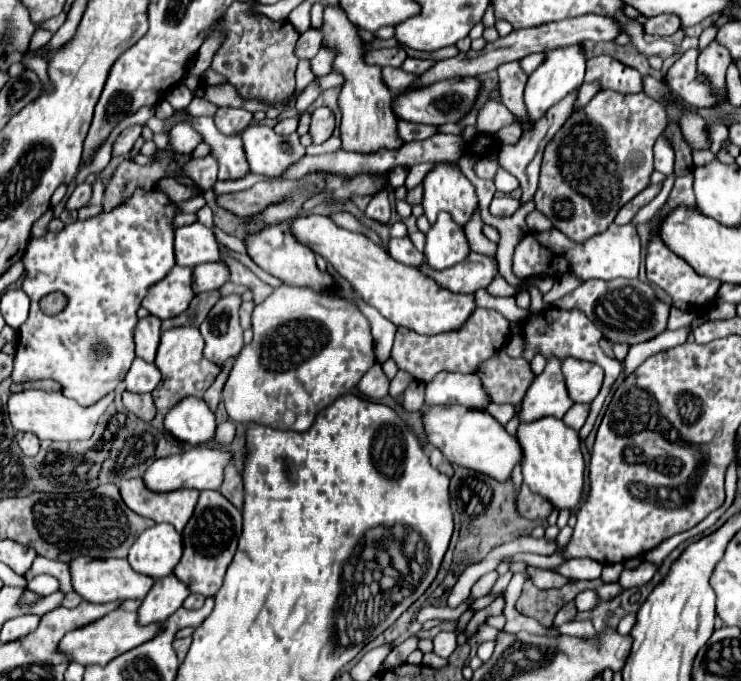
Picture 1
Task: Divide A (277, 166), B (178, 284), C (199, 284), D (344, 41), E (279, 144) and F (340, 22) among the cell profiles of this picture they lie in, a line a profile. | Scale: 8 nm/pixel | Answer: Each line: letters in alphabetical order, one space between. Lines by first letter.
A E
B
C
D F

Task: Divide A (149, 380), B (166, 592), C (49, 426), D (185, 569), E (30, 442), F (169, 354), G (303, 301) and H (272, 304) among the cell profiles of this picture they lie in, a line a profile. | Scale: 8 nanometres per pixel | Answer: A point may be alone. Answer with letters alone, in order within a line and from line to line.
A
B
C
D
E
F
G H

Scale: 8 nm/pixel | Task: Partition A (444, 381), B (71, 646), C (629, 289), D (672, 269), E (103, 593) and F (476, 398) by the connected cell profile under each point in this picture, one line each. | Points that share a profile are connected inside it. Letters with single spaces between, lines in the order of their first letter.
A F
B
C
D
E

